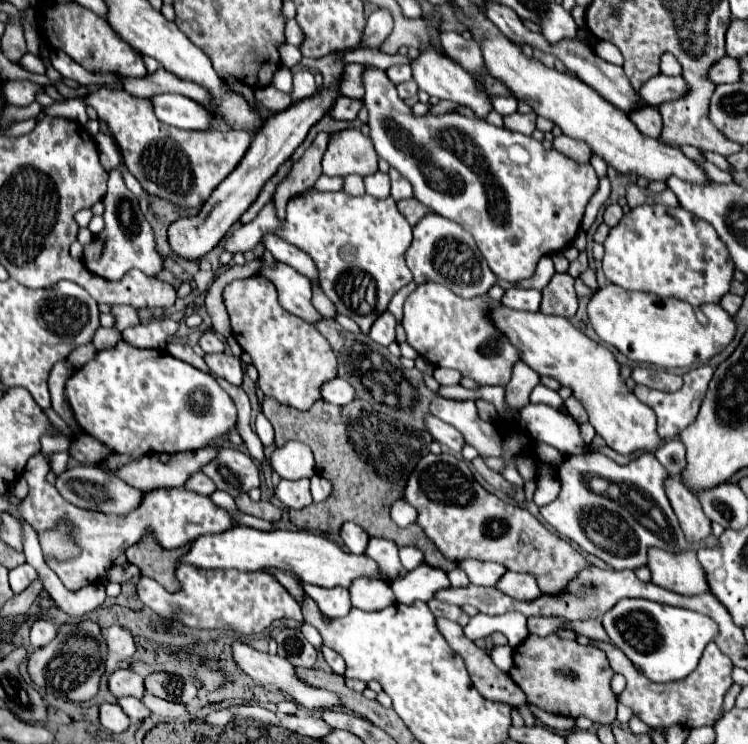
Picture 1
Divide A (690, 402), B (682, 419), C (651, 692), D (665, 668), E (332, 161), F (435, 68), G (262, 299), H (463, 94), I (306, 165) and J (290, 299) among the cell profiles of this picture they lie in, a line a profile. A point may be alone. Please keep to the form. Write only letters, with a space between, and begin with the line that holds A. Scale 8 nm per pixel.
A B
C
D
E
F H
G
I
J

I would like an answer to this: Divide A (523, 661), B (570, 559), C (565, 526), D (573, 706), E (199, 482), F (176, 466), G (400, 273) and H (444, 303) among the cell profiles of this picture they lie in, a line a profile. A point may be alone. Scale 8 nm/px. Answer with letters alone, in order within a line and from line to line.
A D
B
C
E
F
G
H

